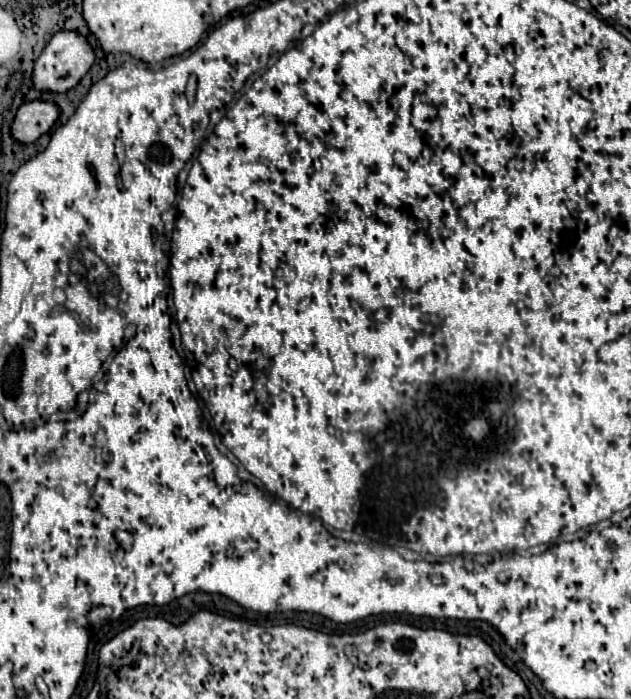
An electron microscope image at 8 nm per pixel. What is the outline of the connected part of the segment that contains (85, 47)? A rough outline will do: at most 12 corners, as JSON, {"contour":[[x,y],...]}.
{"contour":[[56,32],[34,64],[38,92],[64,94],[94,62],[86,38]]}

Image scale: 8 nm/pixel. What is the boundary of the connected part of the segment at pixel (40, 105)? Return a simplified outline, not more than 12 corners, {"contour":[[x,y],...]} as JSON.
{"contour":[[26,102],[12,122],[12,138],[36,142],[58,118],[50,102]]}

